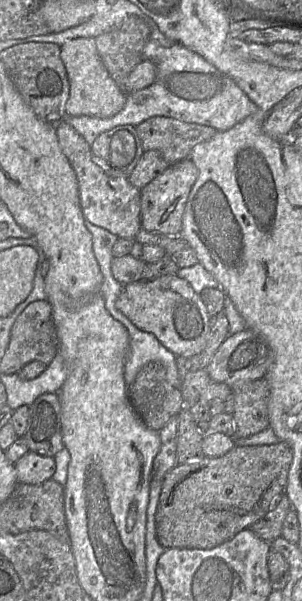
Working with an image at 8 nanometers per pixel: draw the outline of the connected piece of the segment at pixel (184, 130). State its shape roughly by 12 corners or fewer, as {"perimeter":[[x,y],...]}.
{"perimeter":[[162,116],[135,127],[144,151],[169,165],[218,132]]}

